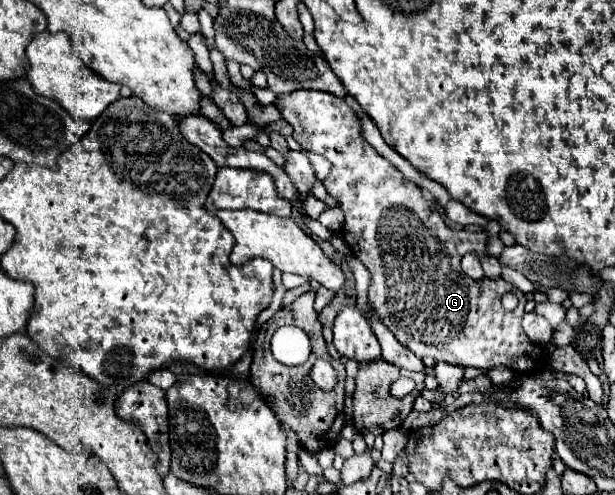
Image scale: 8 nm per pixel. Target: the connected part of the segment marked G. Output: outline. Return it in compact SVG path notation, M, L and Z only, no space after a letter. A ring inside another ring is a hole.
M298 90L292 94L280 94L276 106L282 110L282 118L292 124L294 140L306 152L322 154L332 162L330 174L322 182L328 194L338 202L344 212L342 236L352 248L354 256L372 274L368 302L378 312L386 328L394 332L394 338L414 352L418 358L430 356L436 362L474 366L482 372L502 364L512 370L538 374L546 364L548 356L544 348L532 344L522 330L522 314L526 298L520 290L498 280L472 280L460 268L460 260L468 252L484 252L488 236L478 232L456 232L444 224L440 214L434 210L432 200L428 200L422 190L406 180L386 158L382 158L360 134L360 122L356 114L346 106L346 102L334 94L316 90ZM514 292L518 296L518 306L508 312L502 308L502 296Z

